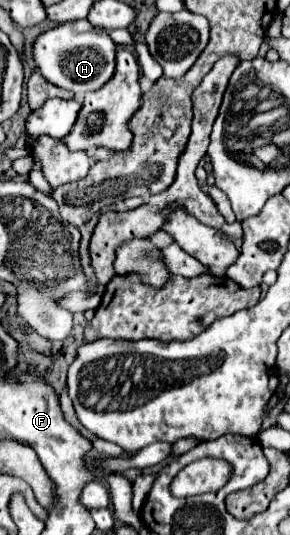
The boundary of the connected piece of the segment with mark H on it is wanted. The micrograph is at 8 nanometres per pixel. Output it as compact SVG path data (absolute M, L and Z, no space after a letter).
M68 21L42 33L34 43L34 61L38 71L62 89L72 91L76 97L96 91L112 79L116 71L116 45L108 31L92 27L88 21Z

